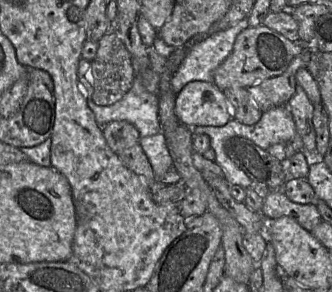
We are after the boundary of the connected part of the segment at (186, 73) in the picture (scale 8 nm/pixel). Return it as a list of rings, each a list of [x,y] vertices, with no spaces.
[[[244,18],[235,25],[188,45],[186,56],[171,80],[173,91],[178,94],[192,81],[213,83],[215,69],[228,57],[233,49],[237,35],[249,26]]]

